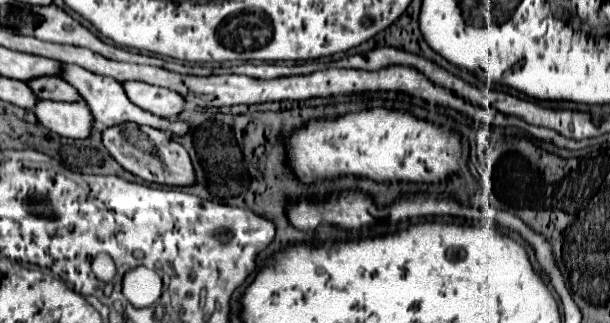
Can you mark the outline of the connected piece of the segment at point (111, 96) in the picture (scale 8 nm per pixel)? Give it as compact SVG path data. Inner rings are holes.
M64 64L64 80L68 80L80 94L82 98L86 100L88 108L92 110L94 118L98 122L102 122L104 126L114 126L114 124L126 124L126 122L134 122L134 124L140 124L140 126L152 126L152 128L158 128L158 130L164 130L164 132L170 132L174 136L184 136L184 132L190 128L188 122L184 120L166 120L166 118L158 118L142 108L138 108L136 104L132 104L122 88L120 82L116 82L114 78L108 78L108 76L98 76L94 72L88 72L76 64Z

